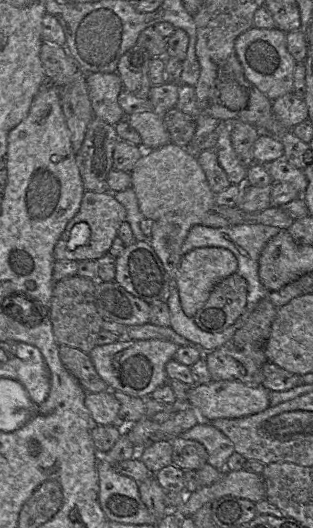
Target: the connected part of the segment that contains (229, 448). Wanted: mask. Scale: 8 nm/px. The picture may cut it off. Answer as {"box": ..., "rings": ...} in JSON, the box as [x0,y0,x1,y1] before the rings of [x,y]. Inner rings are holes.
{"box":[178,421,235,472],"rings":[[[201,421],[178,437],[200,442],[208,454],[207,464],[227,472],[226,463],[228,458],[235,452],[234,445],[211,422]]]}

